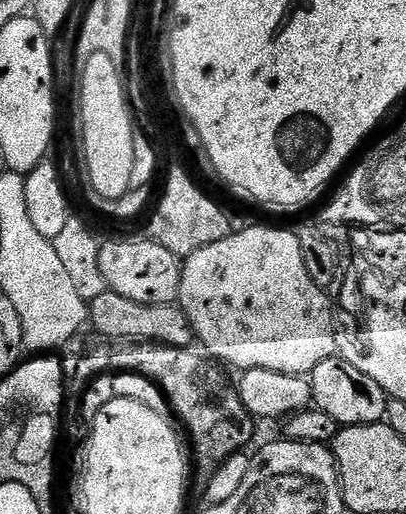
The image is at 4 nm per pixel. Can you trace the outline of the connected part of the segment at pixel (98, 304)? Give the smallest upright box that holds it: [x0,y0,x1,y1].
[89,290,193,347]

